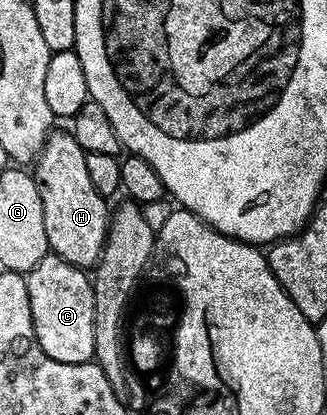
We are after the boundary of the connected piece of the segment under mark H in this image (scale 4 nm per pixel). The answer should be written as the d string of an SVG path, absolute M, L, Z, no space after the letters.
M52 131L33 161L33 175L43 203L48 249L65 262L84 270L98 264L107 240L109 204L97 190L93 178L89 178L87 153L70 131Z

